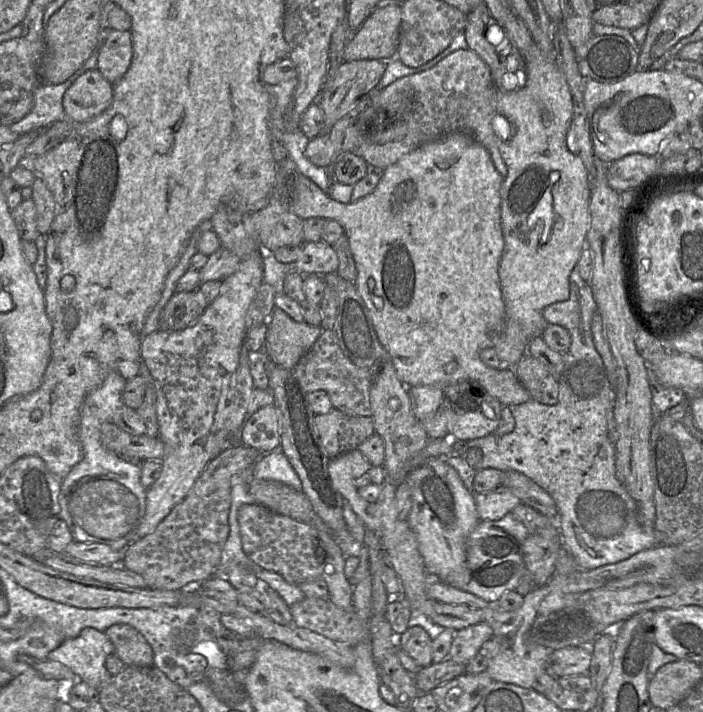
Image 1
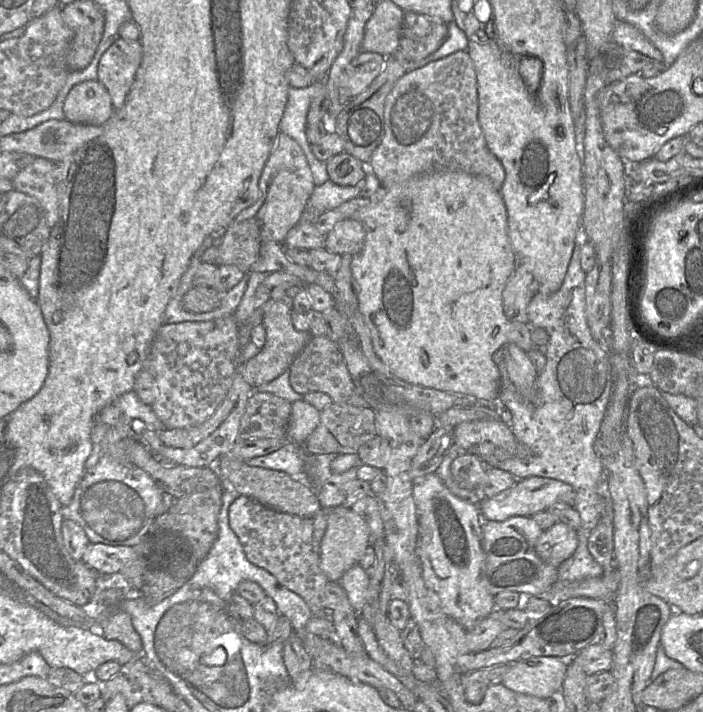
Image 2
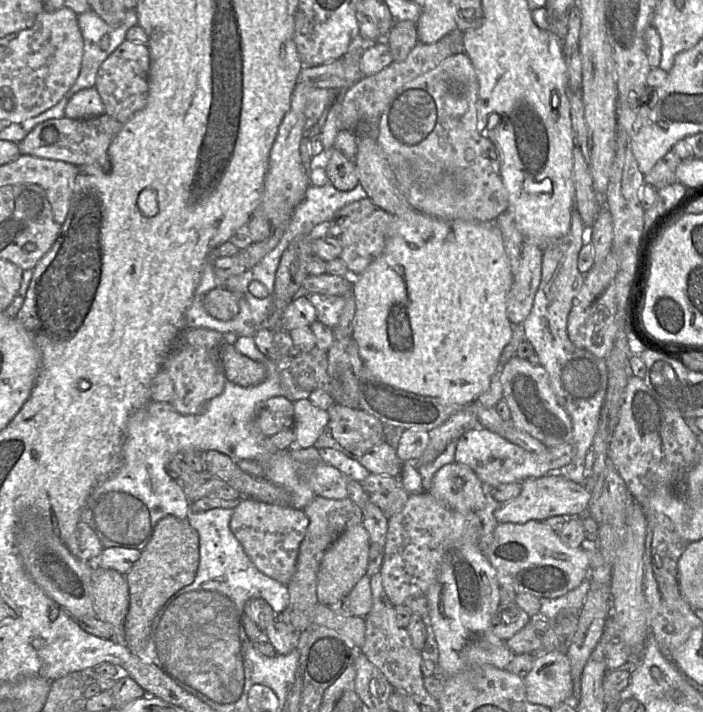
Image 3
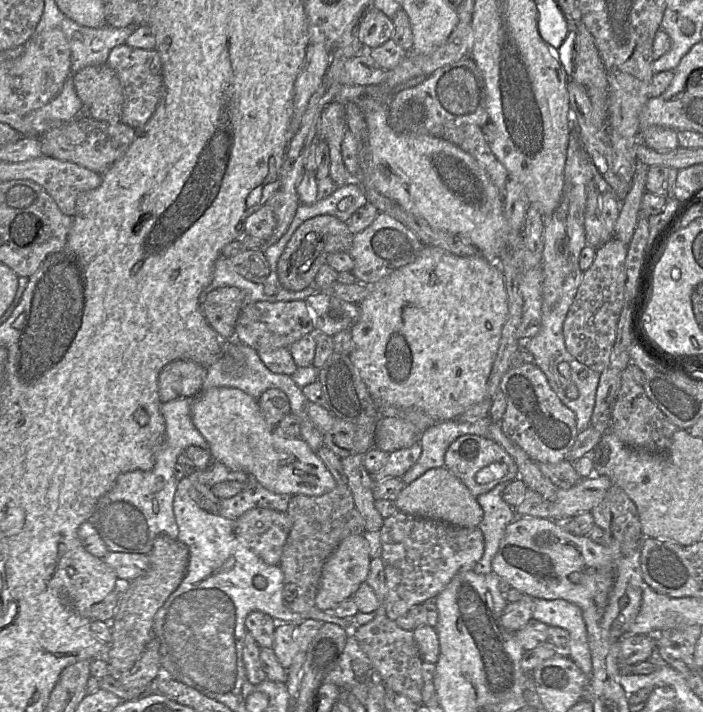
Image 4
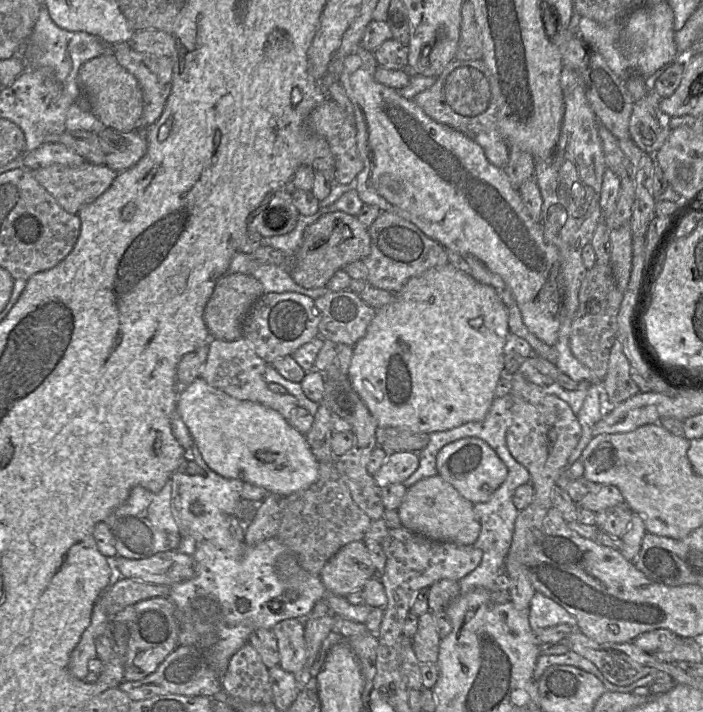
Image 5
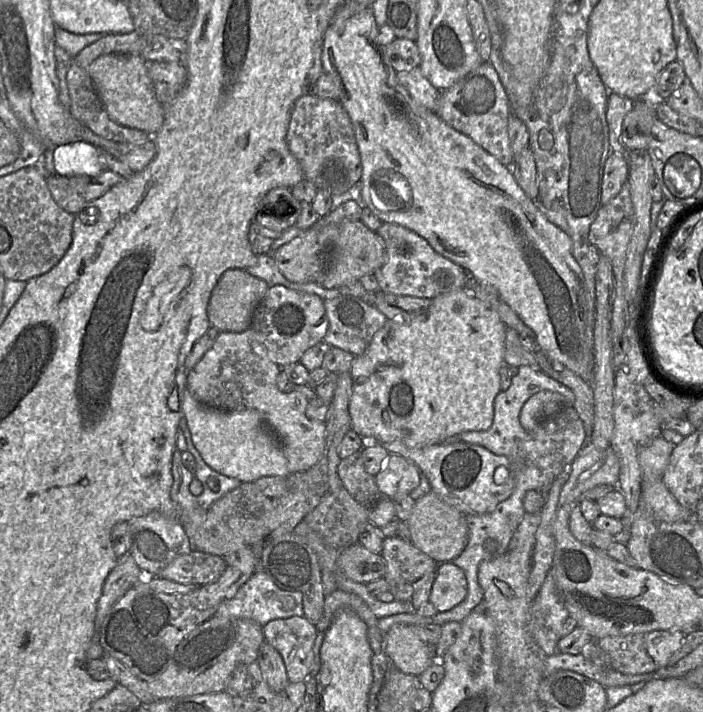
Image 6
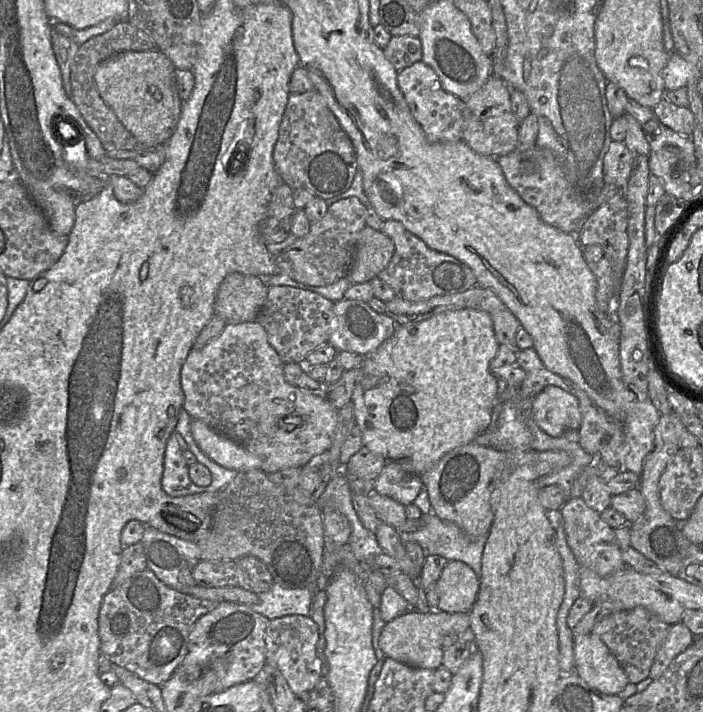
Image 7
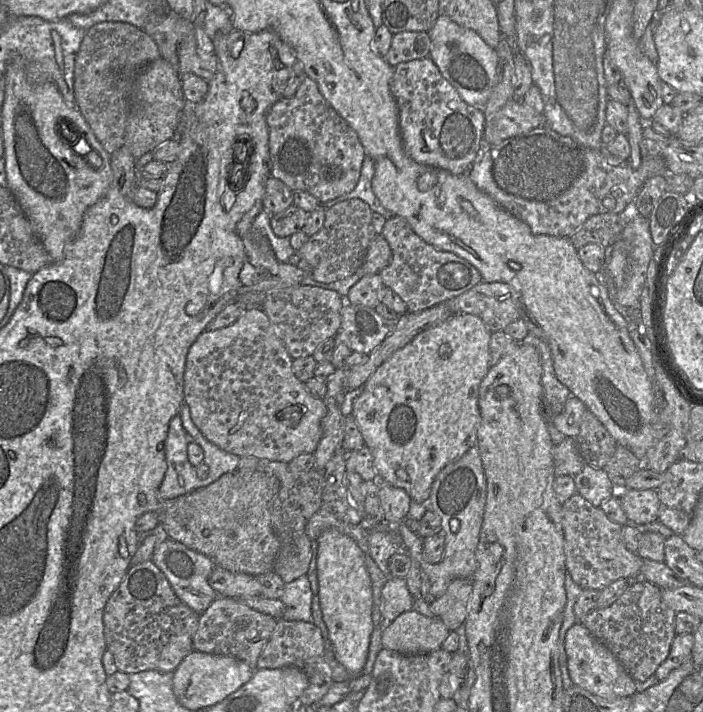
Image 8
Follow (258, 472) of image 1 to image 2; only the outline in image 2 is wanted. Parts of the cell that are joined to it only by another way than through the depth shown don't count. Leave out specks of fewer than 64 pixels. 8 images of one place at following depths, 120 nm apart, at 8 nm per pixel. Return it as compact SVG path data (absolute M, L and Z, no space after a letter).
M288 440L279 450L265 456L251 458L245 463L251 467L284 472L293 480L309 487L310 480L304 472L305 453L303 445Z

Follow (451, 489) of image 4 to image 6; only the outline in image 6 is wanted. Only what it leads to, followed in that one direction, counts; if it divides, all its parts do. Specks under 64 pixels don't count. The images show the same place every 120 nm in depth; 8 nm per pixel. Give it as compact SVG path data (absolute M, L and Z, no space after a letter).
M430 491L415 501L410 518L406 521L411 543L438 564L457 558L468 543L466 515L447 504L438 494Z

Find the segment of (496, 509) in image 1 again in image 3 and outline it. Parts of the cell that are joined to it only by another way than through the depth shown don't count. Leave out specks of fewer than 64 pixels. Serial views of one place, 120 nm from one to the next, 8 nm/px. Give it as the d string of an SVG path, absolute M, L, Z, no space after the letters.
M559 475L528 478L521 482L520 494L515 499L501 504L494 516L498 523L517 524L530 520L542 522L553 516L580 518L586 514L590 498L590 491L585 484L573 482Z

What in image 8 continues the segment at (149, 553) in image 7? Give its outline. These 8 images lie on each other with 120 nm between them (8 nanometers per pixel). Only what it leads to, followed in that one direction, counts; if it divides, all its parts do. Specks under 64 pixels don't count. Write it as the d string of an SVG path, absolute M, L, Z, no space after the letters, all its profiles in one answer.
M173 539L156 545L151 561L162 571L176 596L197 614L202 615L219 597L210 586L209 577L216 564L206 555L187 548Z

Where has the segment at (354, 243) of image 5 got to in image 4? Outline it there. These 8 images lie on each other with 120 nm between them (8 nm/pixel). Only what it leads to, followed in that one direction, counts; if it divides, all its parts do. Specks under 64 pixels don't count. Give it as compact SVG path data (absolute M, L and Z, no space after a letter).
M321 215L305 221L295 231L278 261L278 278L283 288L300 291L310 285L315 285L315 277L320 267L327 263L331 253L349 251L354 234L345 221L336 216Z

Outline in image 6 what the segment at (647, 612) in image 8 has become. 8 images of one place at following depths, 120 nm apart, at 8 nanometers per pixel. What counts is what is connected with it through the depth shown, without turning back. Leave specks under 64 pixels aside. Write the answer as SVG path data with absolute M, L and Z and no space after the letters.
M645 634L607 636L597 639L597 643L609 655L615 670L621 674L649 674L657 670L646 648Z

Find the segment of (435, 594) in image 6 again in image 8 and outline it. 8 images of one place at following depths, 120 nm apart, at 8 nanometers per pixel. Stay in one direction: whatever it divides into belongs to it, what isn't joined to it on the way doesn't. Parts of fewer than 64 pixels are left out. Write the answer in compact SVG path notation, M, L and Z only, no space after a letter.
M457 578L451 582L444 595L429 603L432 612L450 631L456 631L465 624L472 591L472 579Z

